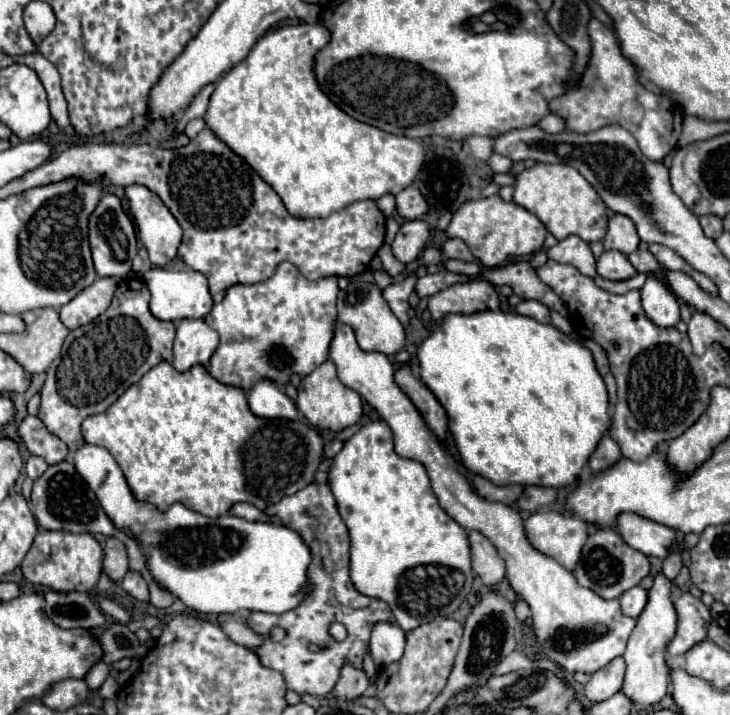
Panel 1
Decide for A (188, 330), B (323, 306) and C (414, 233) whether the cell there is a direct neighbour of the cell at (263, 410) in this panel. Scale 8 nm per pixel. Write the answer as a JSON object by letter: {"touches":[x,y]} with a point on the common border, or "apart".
{"A":"apart","B":{"touches":[268,380]},"C":"apart"}

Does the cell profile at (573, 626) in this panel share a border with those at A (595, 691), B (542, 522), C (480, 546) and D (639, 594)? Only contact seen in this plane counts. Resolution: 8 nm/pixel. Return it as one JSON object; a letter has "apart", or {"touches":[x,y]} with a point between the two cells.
{"A":{"touches":[606,665]},"B":{"touches":[542,552]},"C":{"touches":[495,547]},"D":{"touches":[623,612]}}

